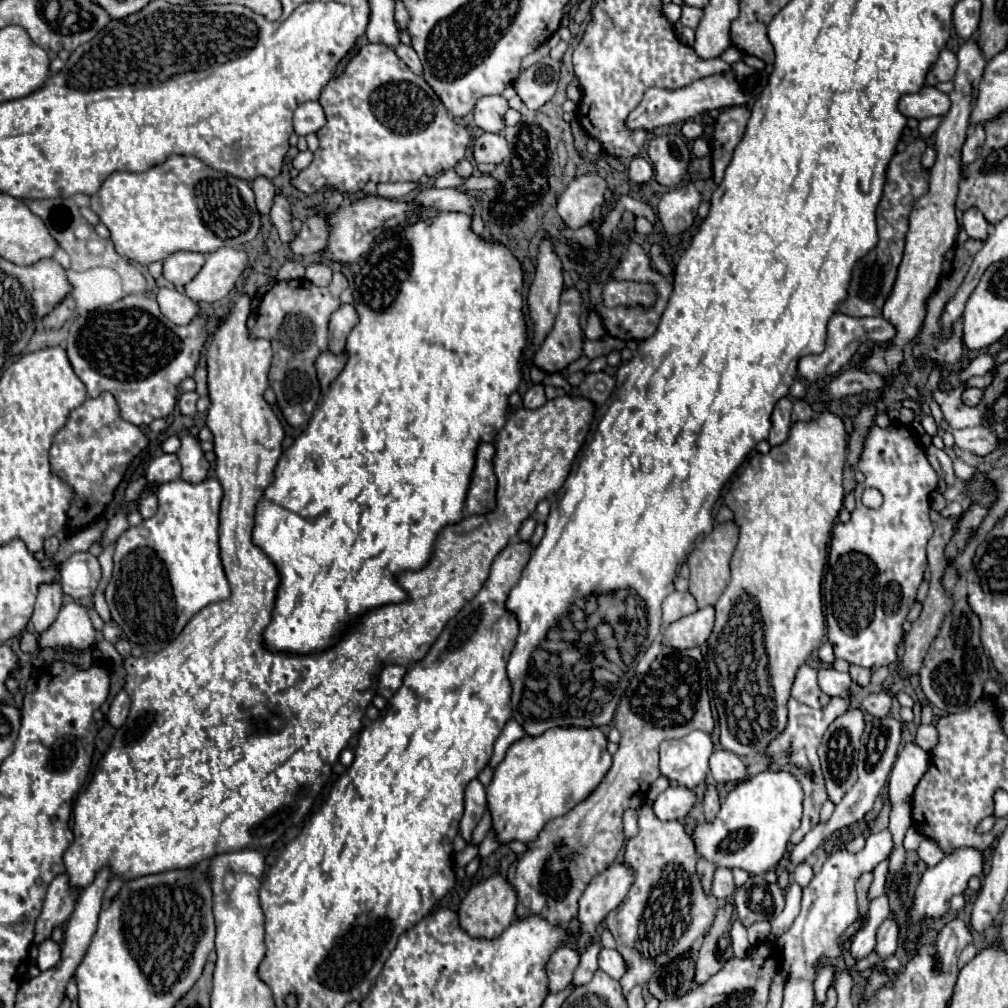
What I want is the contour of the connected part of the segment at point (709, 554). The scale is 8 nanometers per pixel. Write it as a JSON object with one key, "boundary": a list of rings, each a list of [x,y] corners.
{"boundary":[[[734,520],[720,522],[714,526],[714,530],[698,544],[694,554],[688,558],[690,566],[690,592],[698,600],[698,606],[714,606],[718,596],[724,592],[728,580],[730,580],[730,558],[738,542],[738,524]]]}

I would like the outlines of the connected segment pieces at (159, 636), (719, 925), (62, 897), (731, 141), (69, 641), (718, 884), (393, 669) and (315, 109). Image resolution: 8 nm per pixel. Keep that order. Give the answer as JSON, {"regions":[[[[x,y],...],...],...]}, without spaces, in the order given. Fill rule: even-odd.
{"regions":[[[[208,478],[200,484],[172,480],[160,484],[156,496],[158,496],[156,516],[144,520],[140,526],[128,528],[118,538],[114,550],[114,574],[106,590],[106,604],[118,628],[132,644],[144,648],[150,654],[170,644],[182,632],[186,622],[204,606],[226,600],[230,596],[230,586],[218,550],[218,512],[222,500],[220,482],[214,478]]],[[[724,904],[722,908],[718,908],[714,924],[710,932],[704,936],[702,948],[696,958],[696,974],[694,974],[696,984],[704,984],[732,958],[732,942],[730,942],[732,914],[734,914],[732,904]]],[[[60,874],[52,880],[52,884],[48,886],[44,908],[36,920],[34,944],[40,944],[46,938],[50,938],[52,930],[56,926],[62,926],[70,918],[70,914],[76,906],[76,898],[78,898],[78,894],[70,888],[66,874]]],[[[734,106],[734,108],[722,110],[722,114],[716,120],[714,142],[712,142],[712,170],[714,170],[716,184],[720,184],[724,178],[724,170],[732,160],[734,148],[744,136],[748,118],[750,118],[748,108]]],[[[80,602],[62,606],[58,620],[50,632],[42,634],[42,648],[54,648],[62,652],[90,652],[94,646],[94,626],[88,616],[88,608]]],[[[716,868],[714,872],[714,884],[712,884],[712,894],[720,900],[726,900],[728,896],[734,894],[734,880],[732,872],[728,868]]],[[[386,666],[380,674],[380,682],[378,682],[378,694],[384,696],[386,700],[390,700],[394,696],[394,692],[402,686],[402,678],[406,674],[404,666]]],[[[304,102],[294,112],[294,132],[298,136],[308,136],[318,132],[326,124],[320,102]]]]}

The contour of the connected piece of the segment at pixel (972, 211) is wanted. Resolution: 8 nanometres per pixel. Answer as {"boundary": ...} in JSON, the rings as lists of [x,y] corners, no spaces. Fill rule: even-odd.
{"boundary":[[[968,208],[962,216],[962,226],[970,238],[984,240],[988,236],[988,222],[978,208]]]}

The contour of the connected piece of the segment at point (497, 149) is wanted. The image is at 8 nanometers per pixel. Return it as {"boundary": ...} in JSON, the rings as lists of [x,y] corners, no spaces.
{"boundary":[[[484,132],[474,140],[474,160],[478,164],[502,164],[508,158],[510,150],[506,138],[502,134],[488,134]]]}

